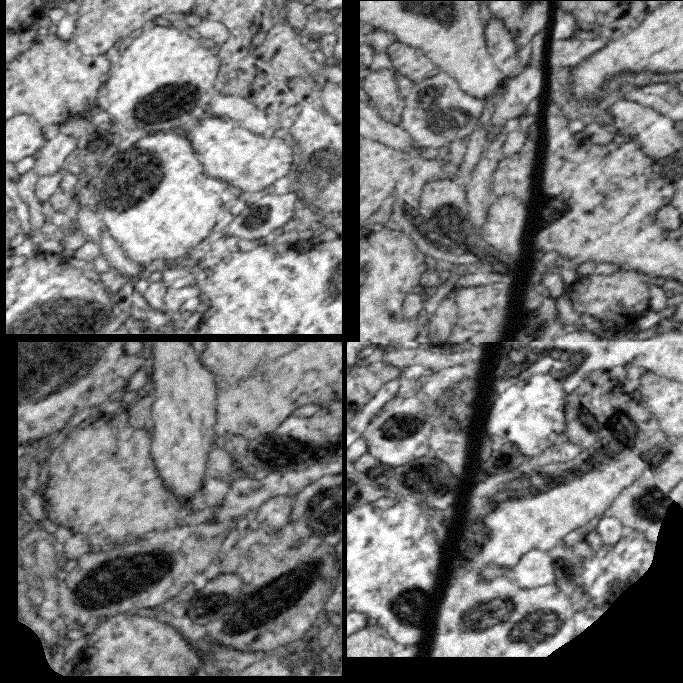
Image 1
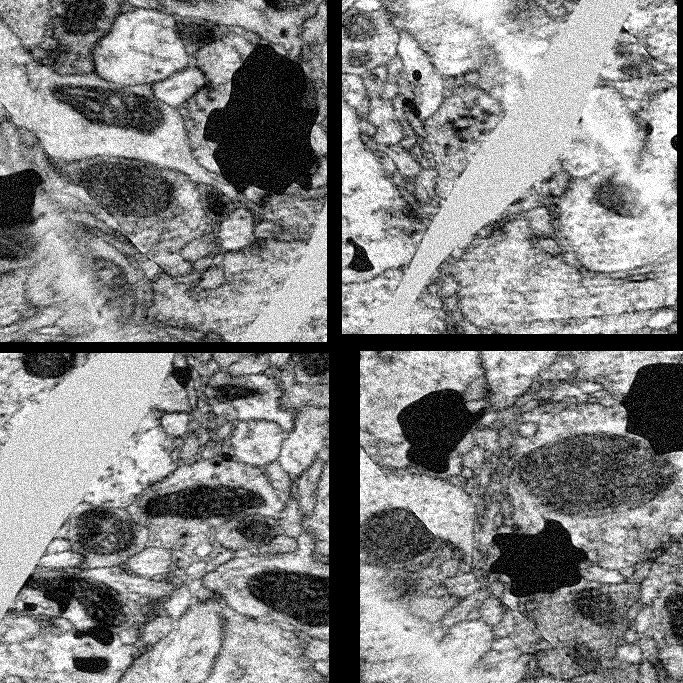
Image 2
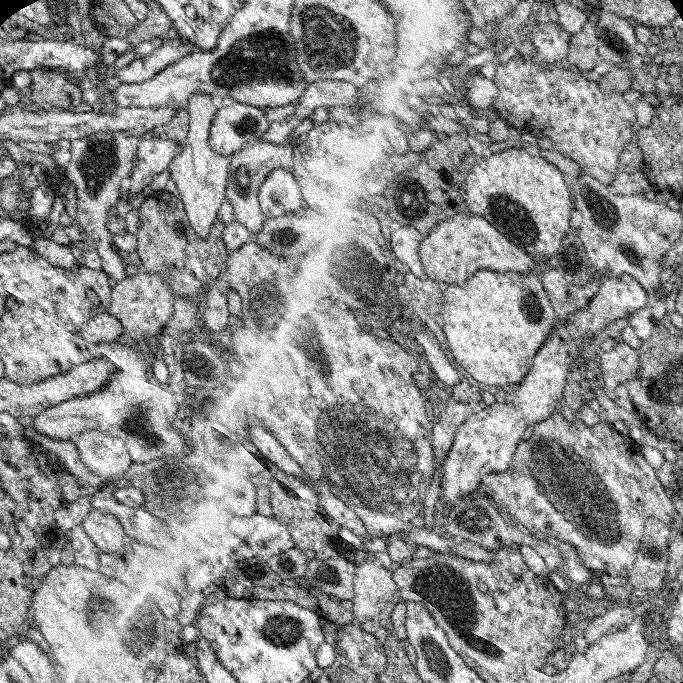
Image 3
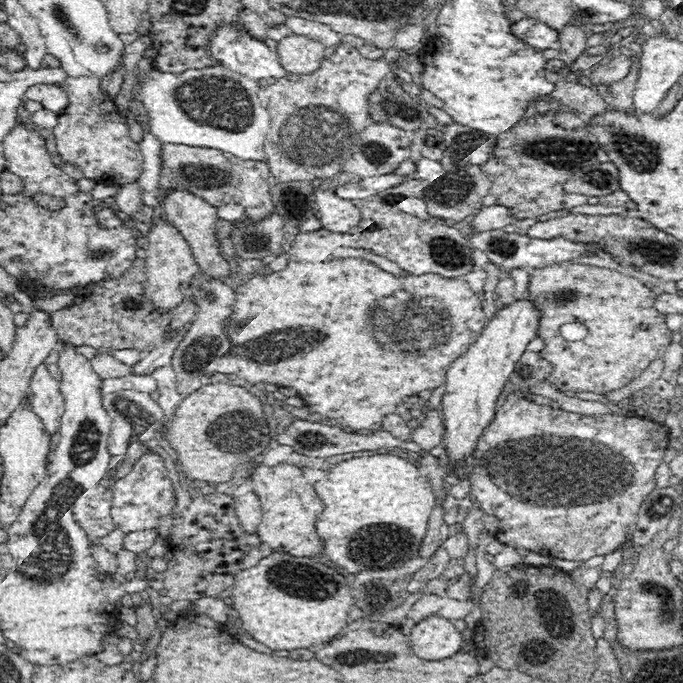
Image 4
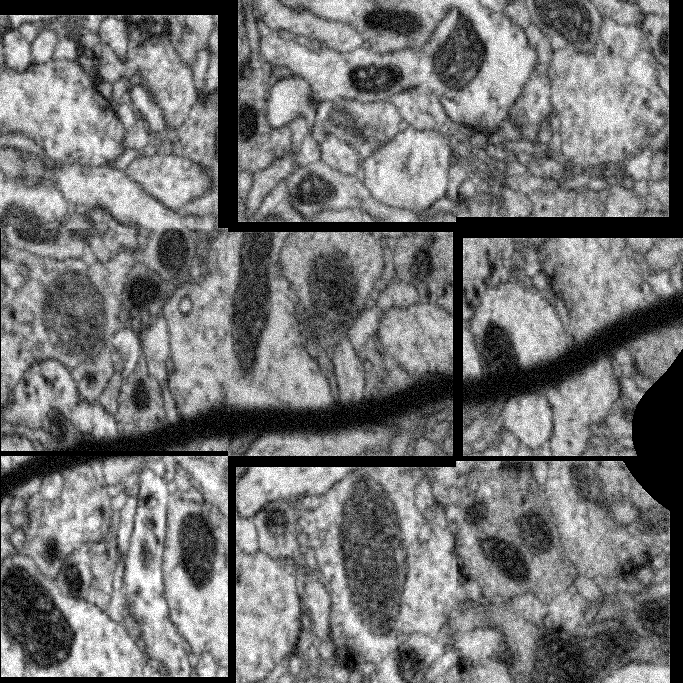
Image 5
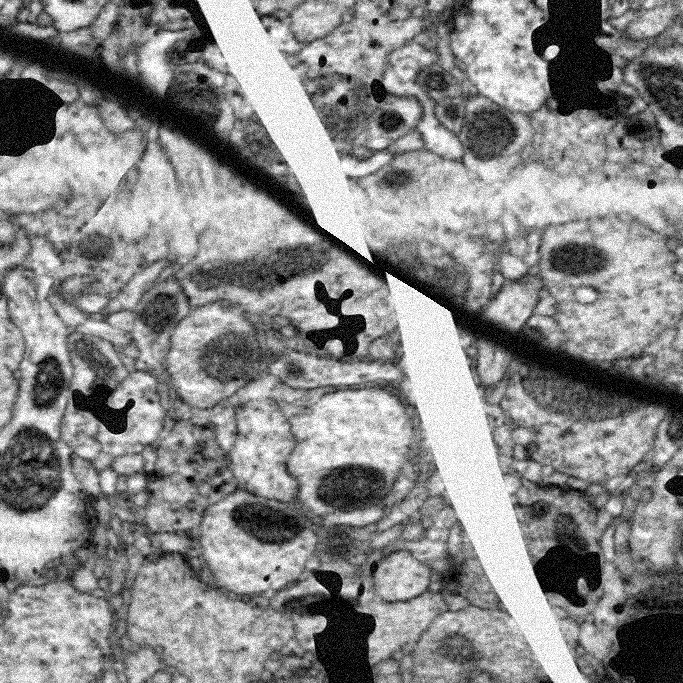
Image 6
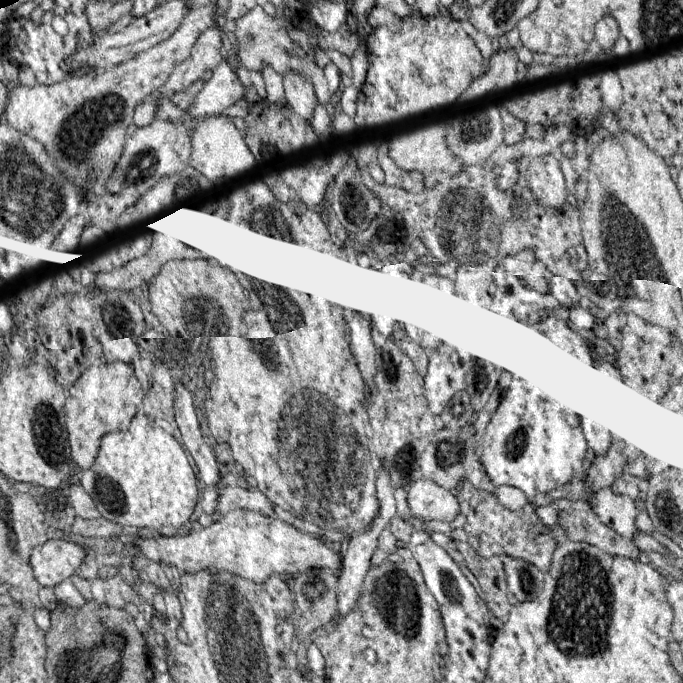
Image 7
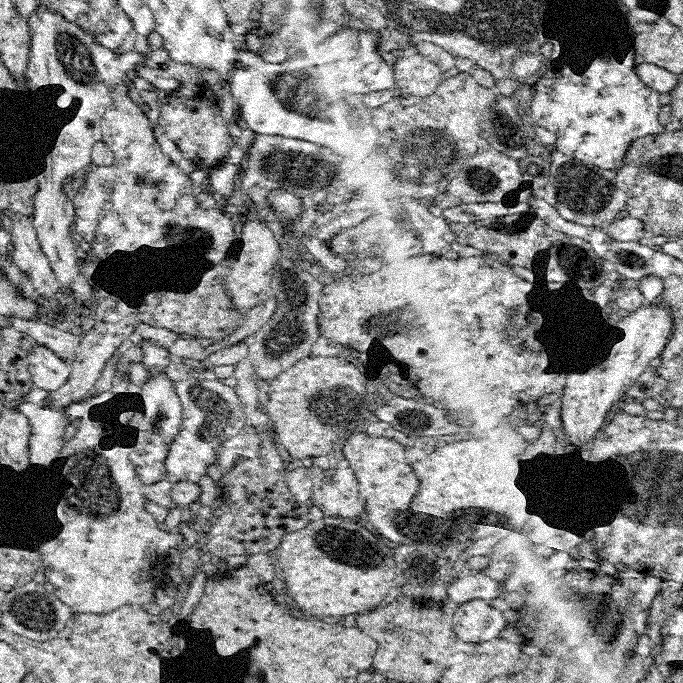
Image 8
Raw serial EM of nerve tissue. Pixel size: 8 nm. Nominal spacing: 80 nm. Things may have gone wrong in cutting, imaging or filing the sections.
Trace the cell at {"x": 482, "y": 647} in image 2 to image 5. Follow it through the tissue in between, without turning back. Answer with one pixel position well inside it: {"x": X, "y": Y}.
{"x": 531, "y": 417}

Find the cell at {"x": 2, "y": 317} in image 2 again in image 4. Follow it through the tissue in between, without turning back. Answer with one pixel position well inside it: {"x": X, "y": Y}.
{"x": 113, "y": 315}

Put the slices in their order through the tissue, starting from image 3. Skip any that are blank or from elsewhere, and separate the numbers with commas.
3, 7, 5, 6, 4, 8, 1, 2

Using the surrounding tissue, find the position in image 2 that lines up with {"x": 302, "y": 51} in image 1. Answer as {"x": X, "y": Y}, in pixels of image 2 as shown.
{"x": 433, "y": 154}

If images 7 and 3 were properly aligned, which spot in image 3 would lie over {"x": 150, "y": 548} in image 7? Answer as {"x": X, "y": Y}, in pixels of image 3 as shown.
{"x": 556, "y": 367}

